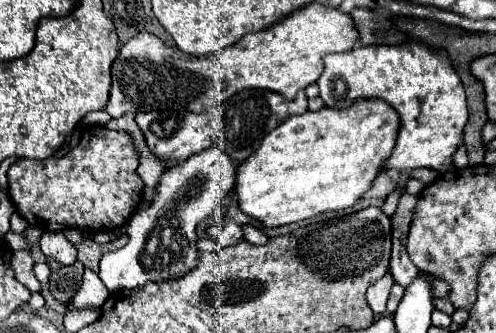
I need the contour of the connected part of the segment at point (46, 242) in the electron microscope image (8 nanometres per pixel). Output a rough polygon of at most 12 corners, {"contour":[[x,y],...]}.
{"contour":[[59,231],[43,233],[39,247],[63,265],[77,259],[75,245]]}

